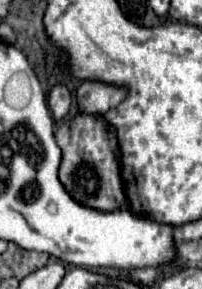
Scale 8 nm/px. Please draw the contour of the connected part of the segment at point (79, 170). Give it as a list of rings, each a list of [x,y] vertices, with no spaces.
[[[82,112],[74,114],[70,120],[64,120],[62,126],[58,126],[56,142],[62,150],[58,176],[68,194],[78,204],[92,210],[112,212],[114,208],[118,208],[122,200],[122,188],[116,166],[116,142],[112,134],[104,128],[104,124]]]

